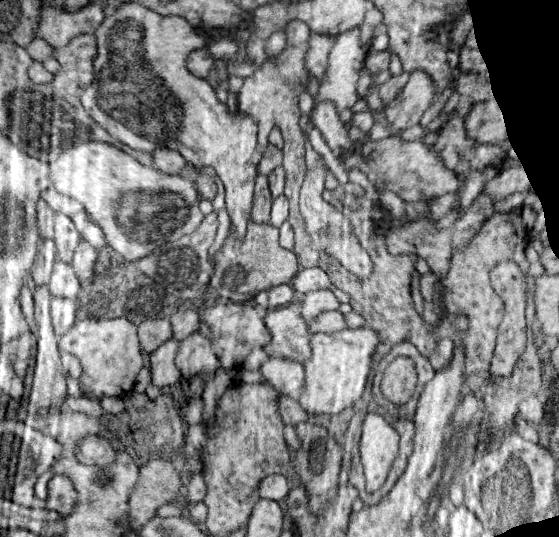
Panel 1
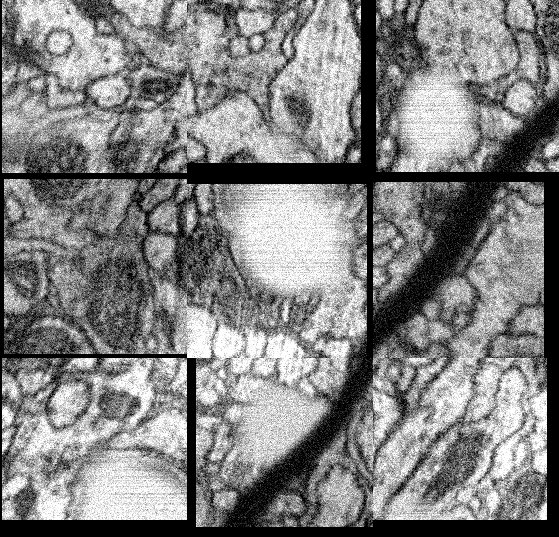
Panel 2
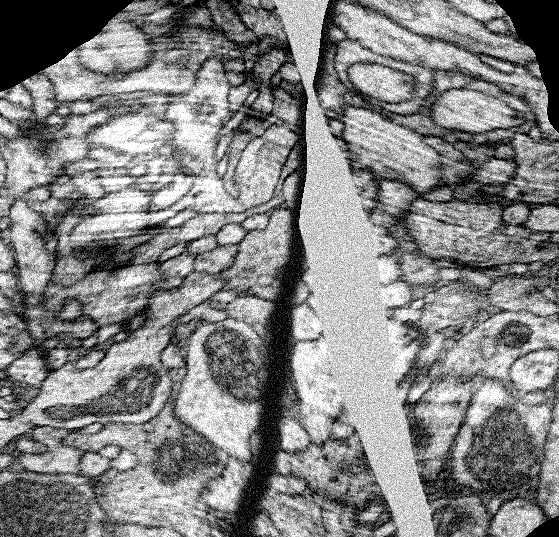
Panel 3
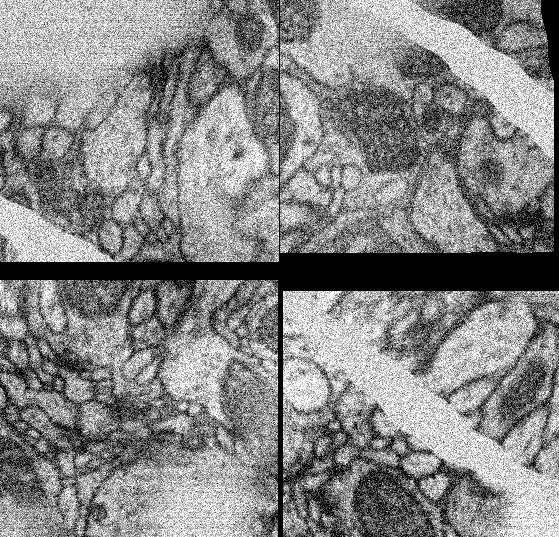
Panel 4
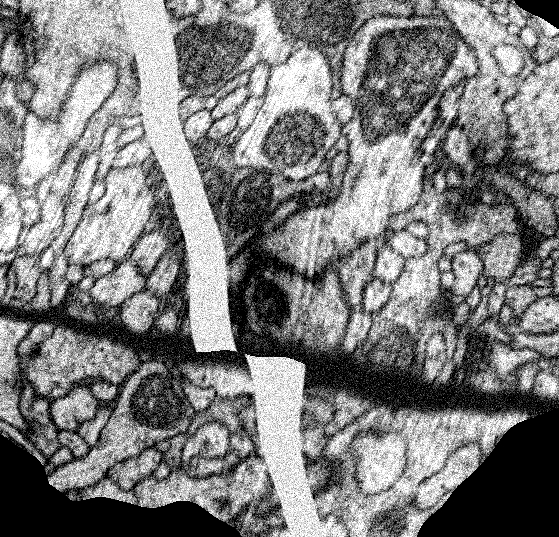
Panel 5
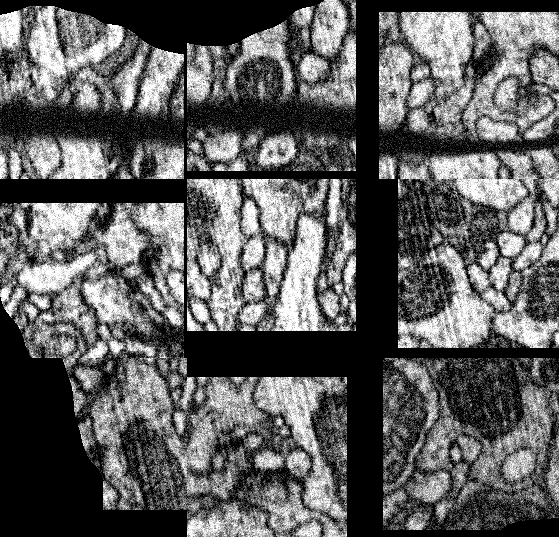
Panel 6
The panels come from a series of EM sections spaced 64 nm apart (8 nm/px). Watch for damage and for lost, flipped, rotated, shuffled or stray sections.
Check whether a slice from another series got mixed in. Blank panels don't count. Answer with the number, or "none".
none

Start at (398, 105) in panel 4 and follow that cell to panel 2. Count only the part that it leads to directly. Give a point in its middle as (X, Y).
(200, 35)

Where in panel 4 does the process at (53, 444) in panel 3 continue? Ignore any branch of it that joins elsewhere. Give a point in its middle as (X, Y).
(302, 188)

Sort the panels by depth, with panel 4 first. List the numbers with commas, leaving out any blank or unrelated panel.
4, 5, 6, 1, 3, 2

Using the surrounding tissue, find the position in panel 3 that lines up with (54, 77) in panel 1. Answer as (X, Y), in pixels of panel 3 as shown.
(122, 448)

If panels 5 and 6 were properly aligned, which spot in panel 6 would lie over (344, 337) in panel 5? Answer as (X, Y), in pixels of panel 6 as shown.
(256, 207)

